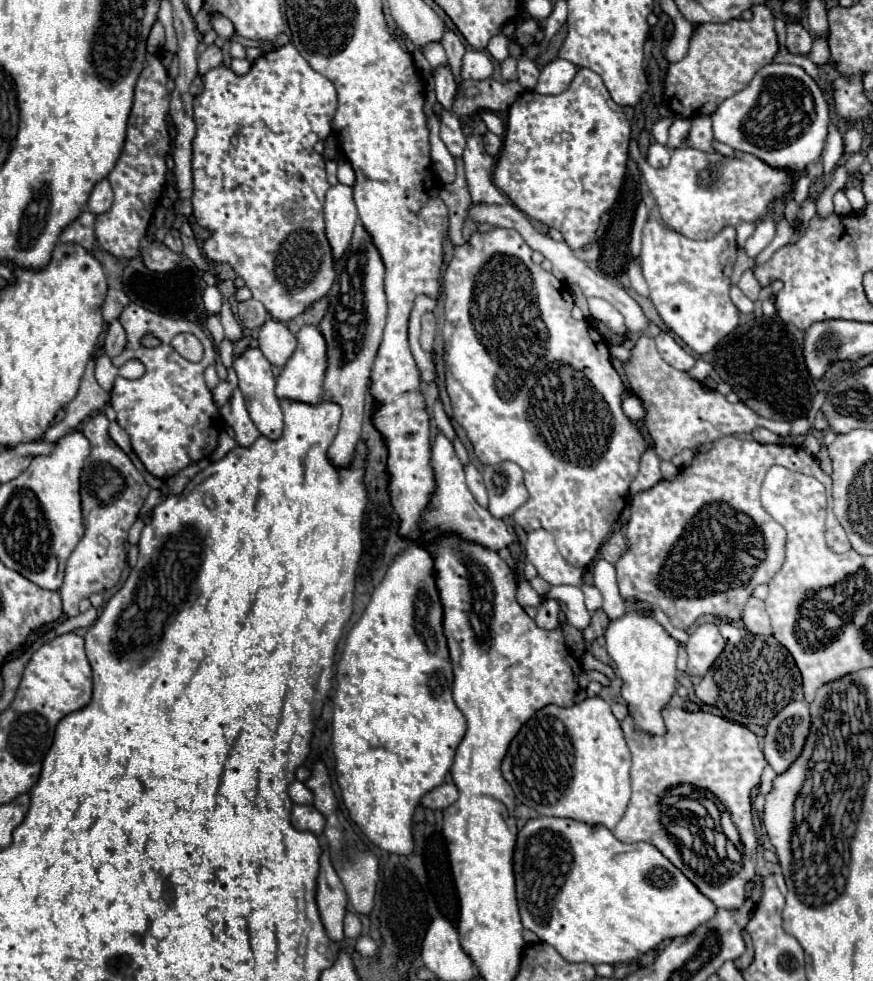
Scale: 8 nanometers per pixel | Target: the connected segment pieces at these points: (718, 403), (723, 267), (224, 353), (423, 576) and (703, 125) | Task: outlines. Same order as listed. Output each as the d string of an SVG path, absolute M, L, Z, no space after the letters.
M640 335L634 349L630 351L630 359L624 363L624 373L630 383L630 395L638 397L646 409L644 429L648 431L654 451L662 461L672 461L672 457L684 449L696 451L700 445L712 443L718 437L752 433L758 427L764 427L782 437L790 431L790 423L764 419L746 403L730 403L722 393L704 387L686 371L670 367L656 351L654 339L646 335Z
M648 219L642 231L642 271L650 287L650 299L662 317L662 321L698 355L704 355L716 347L716 343L732 333L738 325L738 309L730 301L730 275L736 261L736 231L734 227L724 227L714 239L694 241L654 219Z
M224 339L220 345L218 345L218 353L220 353L220 359L224 363L224 367L232 367L234 363L234 357L232 357L232 343L228 343L228 339Z
M410 543L408 549L404 553L400 553L392 567L388 569L386 577L382 579L380 587L376 587L376 591L372 593L372 599L364 611L364 615L360 617L360 621L350 629L348 637L346 637L346 647L342 653L342 659L338 661L336 667L336 687L332 717L332 751L334 752L336 779L341 789L341 799L348 815L358 827L360 831L380 849L388 851L388 853L400 853L400 855L408 855L414 847L414 839L412 839L412 817L416 807L420 805L420 799L432 789L438 787L456 753L458 743L462 741L466 733L466 719L462 715L462 711L456 707L454 699L452 699L452 663L448 657L448 647L446 647L446 639L442 635L442 607L440 607L440 599L436 595L436 585L434 585L434 571L432 571L432 559L428 555L428 551L424 547L420 547L420 543Z
M700 115L692 119L692 129L686 137L686 145L692 149L700 149L706 153L716 153L716 149L712 147L712 121L708 115Z

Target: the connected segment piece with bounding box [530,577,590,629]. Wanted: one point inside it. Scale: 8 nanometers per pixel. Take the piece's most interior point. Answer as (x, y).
(571, 598)

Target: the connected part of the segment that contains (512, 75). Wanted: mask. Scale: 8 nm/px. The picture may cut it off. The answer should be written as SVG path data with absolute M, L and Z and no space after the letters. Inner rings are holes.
M508 57L502 61L502 77L506 81L512 81L512 79L518 79L518 73L516 73L516 59L514 57Z

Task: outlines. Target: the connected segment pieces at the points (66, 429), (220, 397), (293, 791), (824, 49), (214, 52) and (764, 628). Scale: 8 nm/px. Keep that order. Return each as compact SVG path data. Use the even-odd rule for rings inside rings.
M94 359L86 365L82 383L80 383L80 391L74 397L74 401L68 403L66 407L66 415L60 423L48 427L48 431L44 433L44 441L52 441L56 443L60 437L72 433L74 429L78 429L78 425L92 413L92 411L102 411L106 401L110 399L110 395L96 383L94 379Z
M228 369L228 379L212 390L213 400L218 407L222 407L230 399L230 391L236 389L236 385L238 385L238 377L232 369Z
M294 781L294 783L290 785L288 795L290 795L290 799L292 799L294 803L298 803L298 805L312 805L312 799L314 799L312 791L310 791L304 783L300 783L300 781Z
M818 39L812 45L812 53L808 55L816 65L824 65L828 61L828 43L826 39Z
M208 45L206 51L198 57L198 71L206 73L218 65L222 65L222 49L216 45Z
M756 597L748 599L744 613L742 613L742 623L752 635L762 635L762 637L772 635L772 627L768 621L766 609L764 609L764 601L760 601Z

